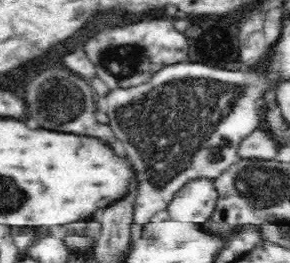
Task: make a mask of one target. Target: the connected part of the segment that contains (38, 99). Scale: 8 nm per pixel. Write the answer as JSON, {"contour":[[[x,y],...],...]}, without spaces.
{"contour":[[[47,69],[29,81],[25,87],[25,103],[29,109],[29,127],[43,127],[49,131],[63,131],[75,135],[97,137],[109,147],[117,145],[117,137],[109,125],[97,123],[95,119],[95,90],[89,81],[79,79],[69,69]]]}

